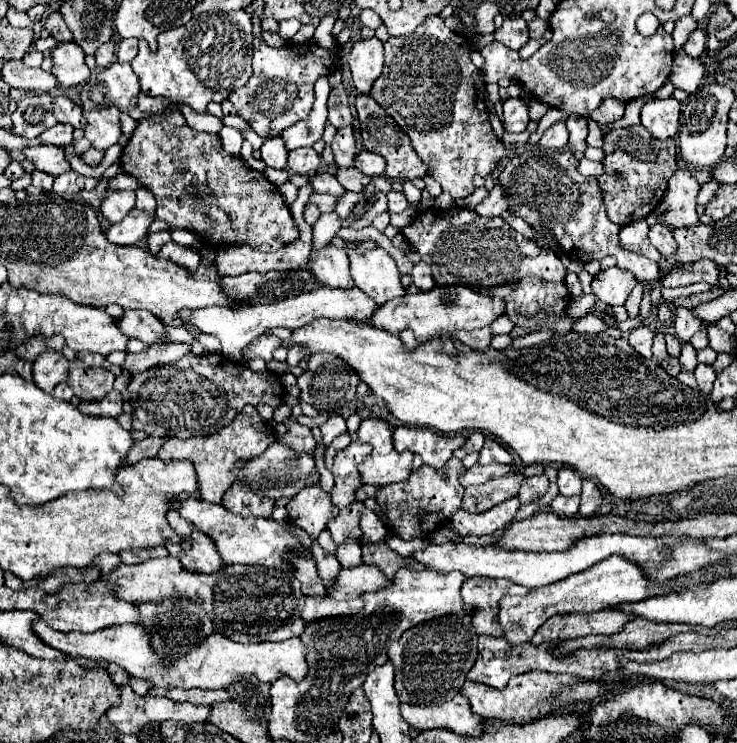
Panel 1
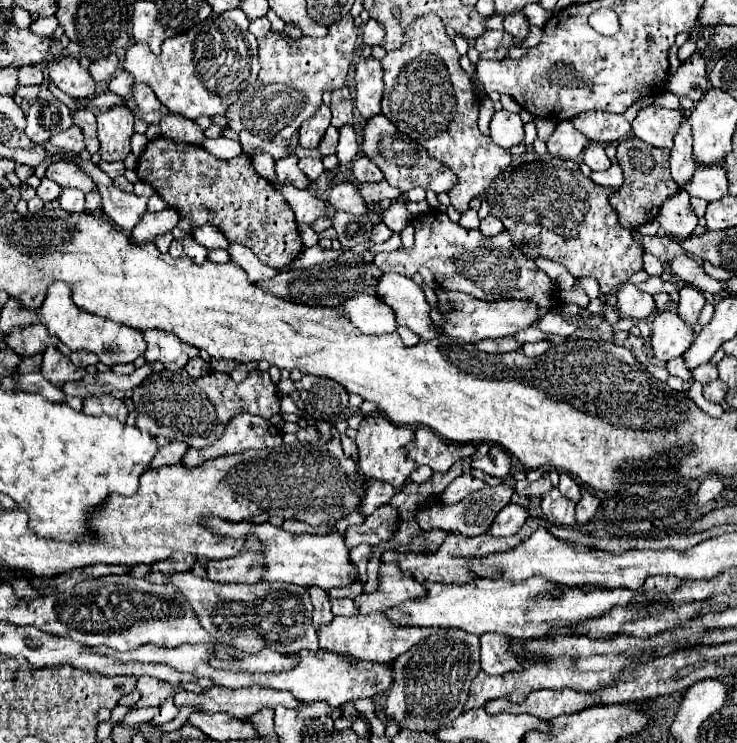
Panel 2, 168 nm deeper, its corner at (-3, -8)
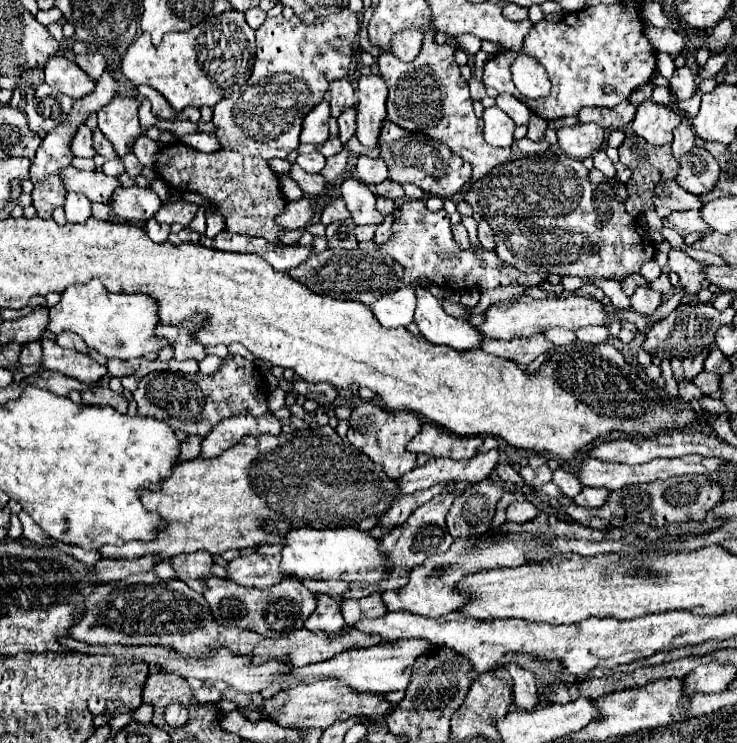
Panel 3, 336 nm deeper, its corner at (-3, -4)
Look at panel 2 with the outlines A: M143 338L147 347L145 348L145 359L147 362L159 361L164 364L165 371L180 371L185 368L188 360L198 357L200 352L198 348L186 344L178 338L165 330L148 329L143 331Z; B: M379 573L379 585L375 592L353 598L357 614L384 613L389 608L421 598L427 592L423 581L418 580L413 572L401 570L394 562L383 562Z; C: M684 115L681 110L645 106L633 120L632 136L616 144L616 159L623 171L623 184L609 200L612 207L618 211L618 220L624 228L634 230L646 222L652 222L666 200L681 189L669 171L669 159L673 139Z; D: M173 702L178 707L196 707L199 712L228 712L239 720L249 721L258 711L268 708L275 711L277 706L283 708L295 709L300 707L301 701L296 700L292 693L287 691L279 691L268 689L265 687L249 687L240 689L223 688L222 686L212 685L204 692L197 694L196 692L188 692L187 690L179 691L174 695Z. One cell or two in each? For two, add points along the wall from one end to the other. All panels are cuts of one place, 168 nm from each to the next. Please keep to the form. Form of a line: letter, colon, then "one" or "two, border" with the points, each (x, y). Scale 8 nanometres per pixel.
A: one
B: one
C: two, border (632, 136), (652, 146), (669, 150)
D: one

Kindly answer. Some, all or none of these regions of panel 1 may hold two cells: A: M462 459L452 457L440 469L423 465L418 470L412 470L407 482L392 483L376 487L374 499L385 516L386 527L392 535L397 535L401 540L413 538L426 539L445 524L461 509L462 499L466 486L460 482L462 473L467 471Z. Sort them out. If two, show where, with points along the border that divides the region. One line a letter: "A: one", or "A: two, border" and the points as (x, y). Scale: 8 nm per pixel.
A: one

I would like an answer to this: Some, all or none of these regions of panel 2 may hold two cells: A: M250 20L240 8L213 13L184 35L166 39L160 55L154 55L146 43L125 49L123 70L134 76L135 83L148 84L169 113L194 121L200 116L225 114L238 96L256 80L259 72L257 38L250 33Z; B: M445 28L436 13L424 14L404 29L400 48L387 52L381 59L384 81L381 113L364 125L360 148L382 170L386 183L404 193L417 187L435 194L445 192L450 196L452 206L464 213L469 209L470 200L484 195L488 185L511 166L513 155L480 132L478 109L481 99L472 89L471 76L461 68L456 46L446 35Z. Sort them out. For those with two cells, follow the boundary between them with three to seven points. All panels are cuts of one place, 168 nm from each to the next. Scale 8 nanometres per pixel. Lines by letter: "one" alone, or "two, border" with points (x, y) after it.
A: one
B: two, border (380, 113), (457, 177), (447, 193)

